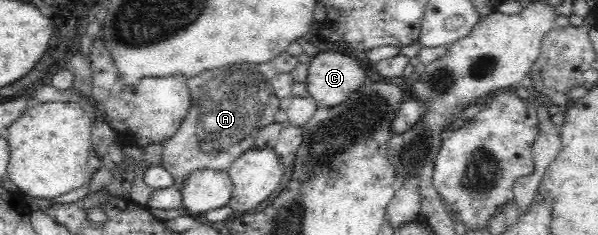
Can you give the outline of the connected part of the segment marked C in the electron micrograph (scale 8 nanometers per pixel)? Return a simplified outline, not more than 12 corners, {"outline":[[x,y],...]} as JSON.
{"outline":[[319,52],[305,84],[320,106],[343,104],[365,70],[345,52]]}

